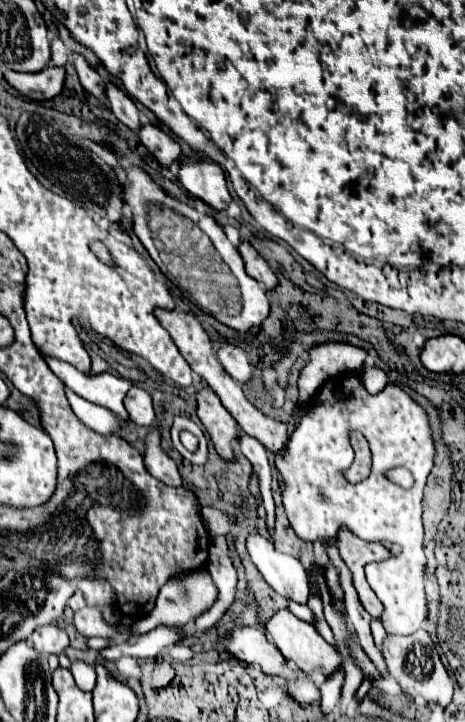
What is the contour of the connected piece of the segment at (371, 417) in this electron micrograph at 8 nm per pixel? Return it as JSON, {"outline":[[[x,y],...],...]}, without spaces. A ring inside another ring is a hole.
{"outline":[[[343,374],[331,380],[329,388],[321,390],[305,406],[305,416],[291,434],[285,454],[275,458],[275,468],[285,482],[285,490],[281,492],[285,512],[303,542],[331,540],[341,528],[347,528],[367,542],[389,540],[401,546],[400,555],[385,562],[369,563],[364,568],[369,586],[385,606],[381,622],[389,634],[409,636],[427,618],[421,496],[433,464],[435,442],[427,410],[393,382],[379,394],[369,394],[359,374]],[[353,430],[367,436],[373,454],[371,474],[357,484],[345,478],[347,468],[353,464],[353,448],[349,444]],[[397,466],[413,474],[413,488],[405,490],[387,478],[387,470]]]}

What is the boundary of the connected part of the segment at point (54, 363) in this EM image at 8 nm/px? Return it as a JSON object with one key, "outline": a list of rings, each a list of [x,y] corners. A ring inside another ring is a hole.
{"outline":[[[45,356],[45,360],[47,360],[49,368],[63,382],[67,382],[67,388],[71,388],[75,394],[79,394],[81,398],[85,398],[93,404],[109,408],[111,412],[115,412],[123,420],[129,420],[127,412],[123,408],[123,398],[129,392],[129,388],[133,386],[131,380],[123,380],[123,378],[113,376],[109,372],[83,374],[83,372],[77,372],[71,364],[67,364],[63,360],[49,358],[49,356]]]}

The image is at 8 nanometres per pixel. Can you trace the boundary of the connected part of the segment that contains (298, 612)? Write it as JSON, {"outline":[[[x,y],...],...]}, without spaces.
{"outline":[[[289,602],[289,612],[293,612],[297,618],[301,618],[301,620],[307,620],[307,622],[313,622],[313,614],[311,614],[311,610],[307,608],[307,606],[301,606],[299,602],[295,604],[295,602]]]}

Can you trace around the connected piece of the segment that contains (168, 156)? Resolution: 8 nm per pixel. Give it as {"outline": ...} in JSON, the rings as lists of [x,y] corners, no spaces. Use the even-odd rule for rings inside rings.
{"outline":[[[147,122],[139,130],[139,138],[141,138],[143,146],[157,158],[157,162],[161,166],[167,166],[169,168],[171,164],[177,164],[179,162],[181,148],[175,142],[175,138],[169,132],[165,132],[163,128],[153,126],[151,122]]]}

